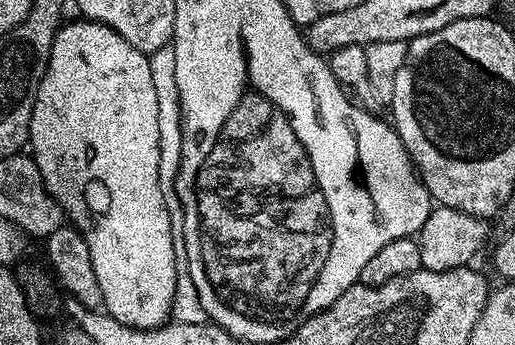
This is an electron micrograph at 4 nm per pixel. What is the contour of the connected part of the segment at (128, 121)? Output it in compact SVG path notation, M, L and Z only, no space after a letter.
M78 18L75 24L63 23L58 29L58 33L54 36L52 42L52 54L50 55L50 61L46 67L46 73L44 78L40 82L38 87L38 93L34 99L34 109L32 110L32 118L30 119L30 139L28 141L29 147L32 149L32 155L34 160L38 164L38 169L42 175L42 181L46 184L48 189L54 196L54 201L62 207L63 213L68 217L69 223L73 227L77 228L79 232L85 236L88 242L88 254L92 254L92 268L96 270L96 282L100 282L100 294L102 295L102 303L105 311L109 312L112 318L116 318L122 324L127 324L133 328L160 328L163 324L167 323L171 319L170 307L174 304L174 291L178 288L178 268L180 272L180 256L174 253L174 244L176 248L176 228L170 219L170 211L166 205L166 199L164 194L160 190L160 114L158 113L158 107L156 106L156 86L152 86L152 66L150 65L150 57L147 53L141 52L136 46L132 46L128 41L121 37L116 30L109 28L106 24L98 23L95 20L87 18Z

